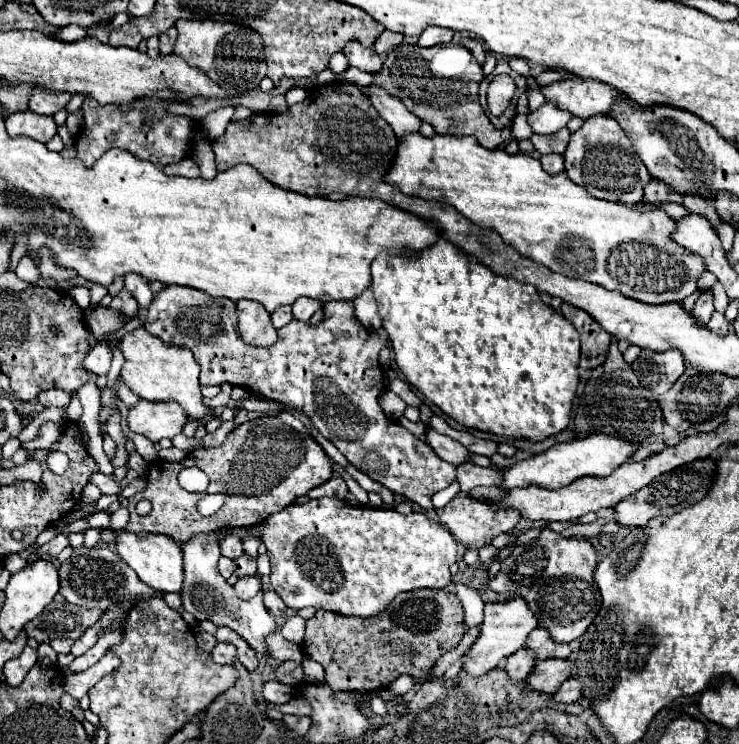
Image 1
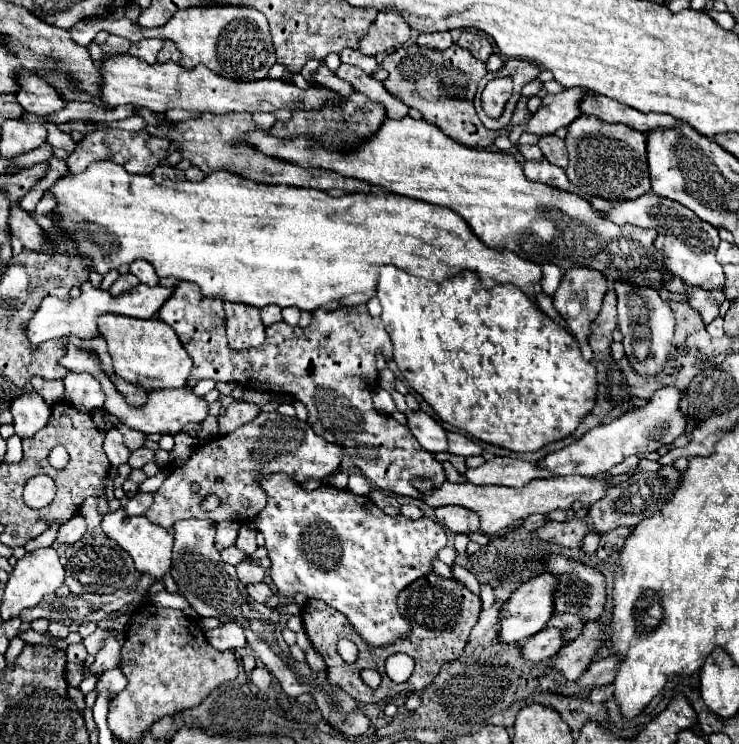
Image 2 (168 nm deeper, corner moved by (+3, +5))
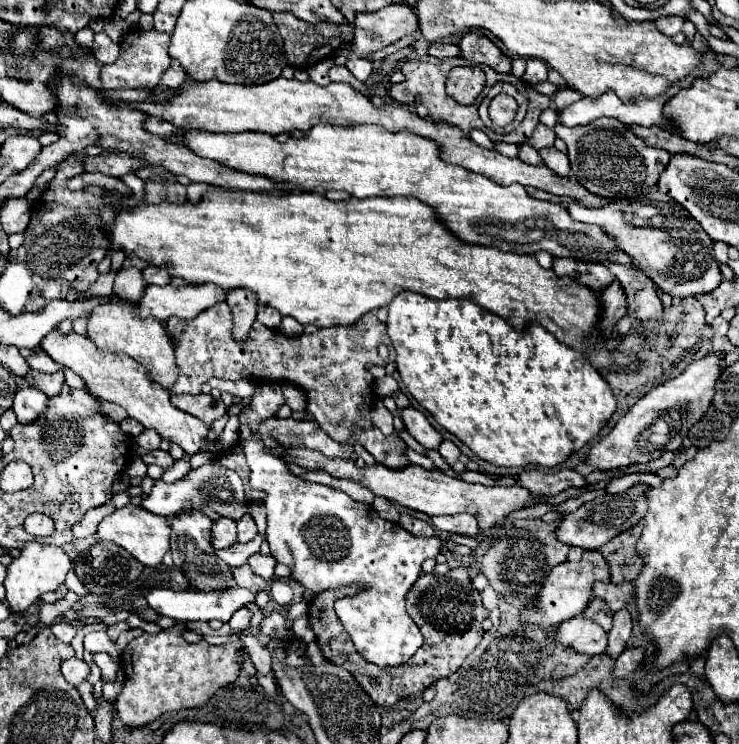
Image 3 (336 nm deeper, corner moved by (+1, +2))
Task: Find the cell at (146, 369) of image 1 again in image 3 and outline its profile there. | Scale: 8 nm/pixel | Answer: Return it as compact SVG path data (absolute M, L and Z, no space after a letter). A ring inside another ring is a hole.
M111 301L107 305L99 305L97 309L93 309L87 319L87 335L99 349L123 351L125 355L129 355L135 361L139 361L141 365L145 365L145 369L149 371L153 381L165 389L171 389L179 377L173 343L167 335L167 329L163 327L163 323L153 317L135 319L131 315L129 305L121 305L121 301Z

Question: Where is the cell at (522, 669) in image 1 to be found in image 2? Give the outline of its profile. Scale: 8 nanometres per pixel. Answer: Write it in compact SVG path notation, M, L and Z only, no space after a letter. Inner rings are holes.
M545 628L543 632L531 636L523 644L523 658L531 660L531 662L543 662L547 658L553 658L565 644L567 642L563 638L563 630Z

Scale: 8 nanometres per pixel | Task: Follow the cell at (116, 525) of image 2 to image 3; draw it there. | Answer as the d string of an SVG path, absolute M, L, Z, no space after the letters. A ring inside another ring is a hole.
M125 505L123 509L113 511L109 517L105 517L97 529L101 539L113 541L117 545L121 545L125 551L129 551L139 563L147 565L147 567L157 567L163 561L163 555L169 551L169 537L171 537L171 529L165 517L161 515L153 515L145 509L141 509L139 505Z

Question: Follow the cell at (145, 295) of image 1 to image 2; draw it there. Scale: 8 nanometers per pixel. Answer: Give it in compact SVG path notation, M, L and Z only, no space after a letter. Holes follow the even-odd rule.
M135 260L133 264L131 264L131 274L135 274L143 284L147 284L147 286L155 286L155 284L159 284L159 276L157 276L157 282L155 282L155 270L153 270L153 266L149 264L149 262L145 262L145 260Z

